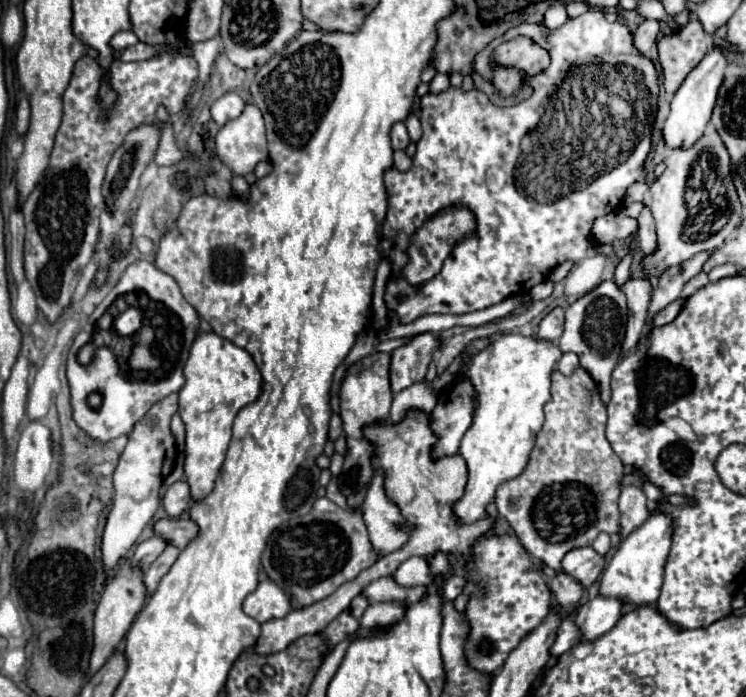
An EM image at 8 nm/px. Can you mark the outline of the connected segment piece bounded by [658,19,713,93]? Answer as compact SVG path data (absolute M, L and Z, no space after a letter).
M690 19L686 25L658 41L658 61L662 67L666 93L676 93L680 89L686 75L708 53L709 44L713 45L713 35L702 29L698 19Z

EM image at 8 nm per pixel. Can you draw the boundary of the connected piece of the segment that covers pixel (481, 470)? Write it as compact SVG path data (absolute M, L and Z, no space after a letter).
M503 333L490 347L480 351L468 379L474 385L476 407L472 425L460 443L460 455L468 463L468 483L462 499L454 503L454 517L462 525L486 519L486 507L494 503L502 483L516 479L530 459L536 435L544 423L544 403L550 399L550 373L562 351L550 343L519 333Z

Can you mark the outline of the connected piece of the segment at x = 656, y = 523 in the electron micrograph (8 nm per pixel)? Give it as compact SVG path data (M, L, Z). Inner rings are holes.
M652 513L648 521L630 533L610 563L606 565L602 579L600 579L600 597L606 599L622 599L622 603L632 603L632 605L654 605L660 587L662 587L662 577L664 577L664 563L666 555L670 551L670 537L672 537L672 519L662 515L662 513Z

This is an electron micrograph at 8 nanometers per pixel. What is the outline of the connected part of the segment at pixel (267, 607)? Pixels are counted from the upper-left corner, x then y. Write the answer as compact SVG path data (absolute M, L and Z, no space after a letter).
M264 579L246 597L244 611L246 615L254 617L258 623L264 623L268 619L286 617L292 611L292 605L290 597L272 579Z

